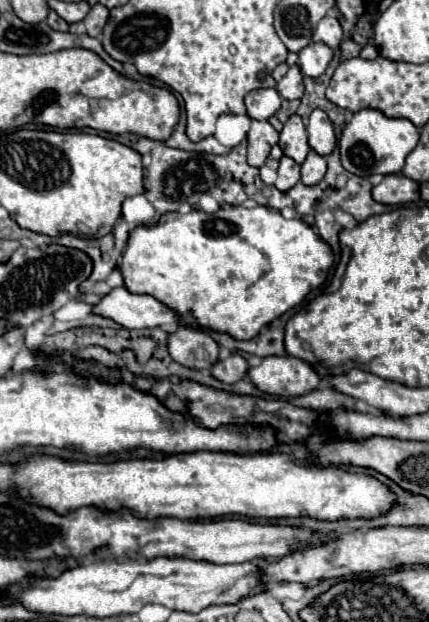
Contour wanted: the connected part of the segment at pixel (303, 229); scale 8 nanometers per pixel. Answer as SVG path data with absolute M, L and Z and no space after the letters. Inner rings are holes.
M222 205L216 213L192 209L182 215L170 211L156 225L136 227L130 233L120 269L128 291L152 295L180 317L192 313L204 329L228 333L234 339L252 339L264 325L270 325L276 317L300 305L312 289L322 285L332 265L334 253L330 245L302 219L284 219L280 211L262 205Z

